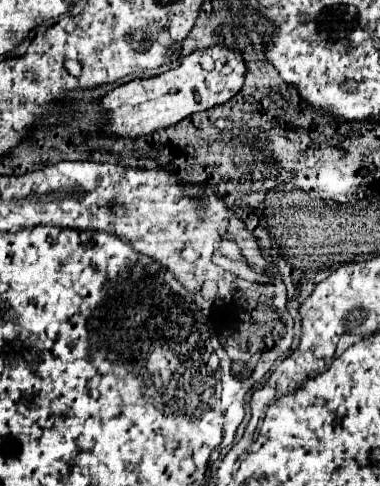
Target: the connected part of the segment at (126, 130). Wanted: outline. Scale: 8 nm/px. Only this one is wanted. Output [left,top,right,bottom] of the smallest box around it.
[101,44,247,138]

